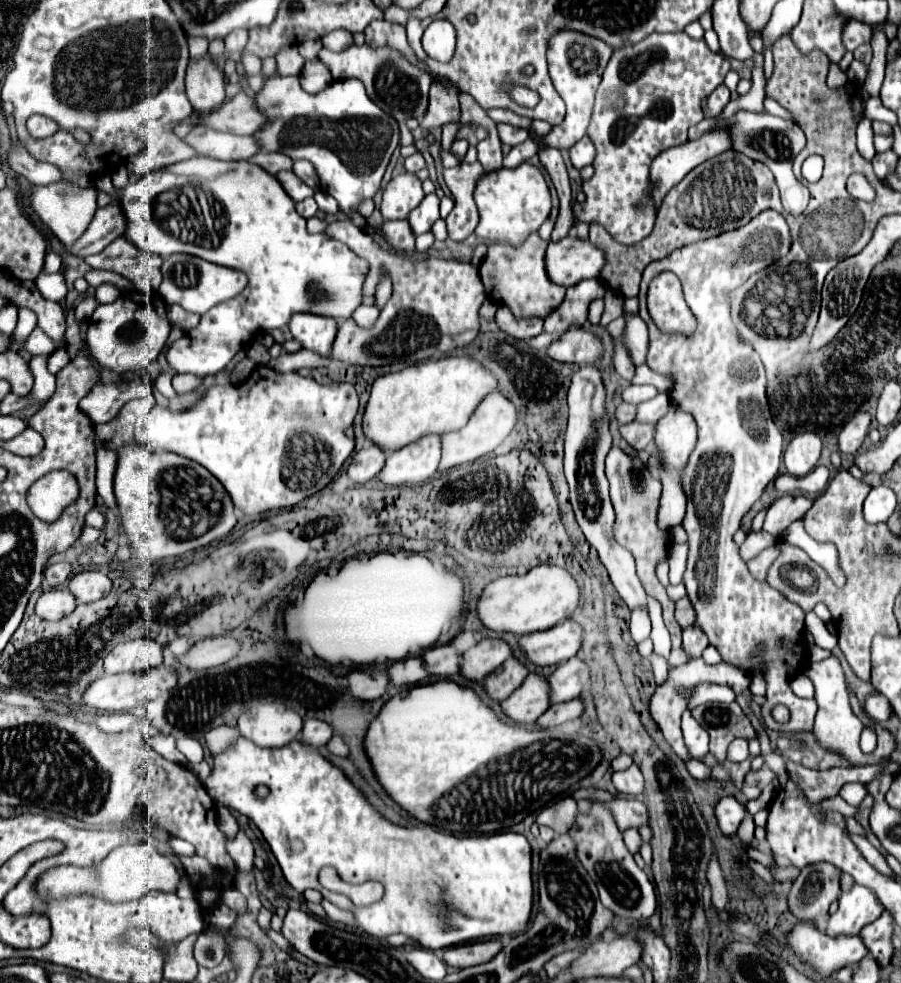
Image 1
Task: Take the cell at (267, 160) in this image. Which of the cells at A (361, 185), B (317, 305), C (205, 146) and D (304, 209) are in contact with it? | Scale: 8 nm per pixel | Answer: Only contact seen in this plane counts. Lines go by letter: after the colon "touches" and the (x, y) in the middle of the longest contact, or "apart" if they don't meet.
A: touches (279, 152)
B: touches (262, 167)
C: touches (254, 154)
D: apart

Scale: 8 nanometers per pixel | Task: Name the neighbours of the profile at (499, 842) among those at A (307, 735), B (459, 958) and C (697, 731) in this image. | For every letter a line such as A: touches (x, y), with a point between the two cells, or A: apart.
A: touches (307, 745)
B: touches (471, 941)
C: apart

